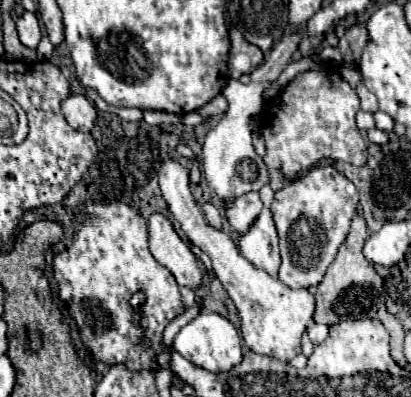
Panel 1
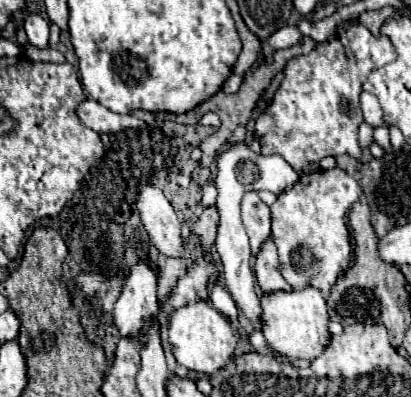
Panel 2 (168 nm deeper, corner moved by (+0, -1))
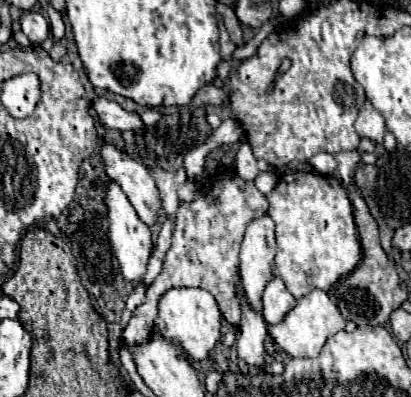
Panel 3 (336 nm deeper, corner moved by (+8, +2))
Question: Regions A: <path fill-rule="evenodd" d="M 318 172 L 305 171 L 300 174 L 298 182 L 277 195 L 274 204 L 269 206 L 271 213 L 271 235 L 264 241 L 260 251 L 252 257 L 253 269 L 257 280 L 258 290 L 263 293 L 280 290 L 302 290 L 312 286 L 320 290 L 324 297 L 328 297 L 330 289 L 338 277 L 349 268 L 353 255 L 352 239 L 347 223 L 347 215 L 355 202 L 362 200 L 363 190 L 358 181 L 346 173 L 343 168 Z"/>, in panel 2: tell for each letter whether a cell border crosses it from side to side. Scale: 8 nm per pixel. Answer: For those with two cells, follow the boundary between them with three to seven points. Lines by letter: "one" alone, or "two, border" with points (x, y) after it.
A: two, border (272, 234), (281, 275), (291, 288)

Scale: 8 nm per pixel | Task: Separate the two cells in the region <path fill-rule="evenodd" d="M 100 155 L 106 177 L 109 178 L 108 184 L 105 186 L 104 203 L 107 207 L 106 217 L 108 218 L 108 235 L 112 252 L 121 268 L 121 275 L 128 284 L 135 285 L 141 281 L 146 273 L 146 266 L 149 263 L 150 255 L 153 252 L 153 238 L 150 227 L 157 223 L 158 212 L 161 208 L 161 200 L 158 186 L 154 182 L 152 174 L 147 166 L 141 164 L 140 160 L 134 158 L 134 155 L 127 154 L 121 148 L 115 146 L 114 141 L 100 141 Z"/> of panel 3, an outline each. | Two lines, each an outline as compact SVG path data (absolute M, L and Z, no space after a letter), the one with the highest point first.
M112 140L100 141L100 146L106 177L120 185L140 220L153 226L157 223L161 200L149 168L134 158L134 155L117 148Z
M109 180L105 186L104 203L107 207L106 217L108 218L108 235L112 252L121 268L121 275L128 284L135 285L141 281L146 273L146 266L149 263L150 255L153 252L153 238L151 235L151 226L140 220L136 210L132 207L130 200L121 190L116 181Z

